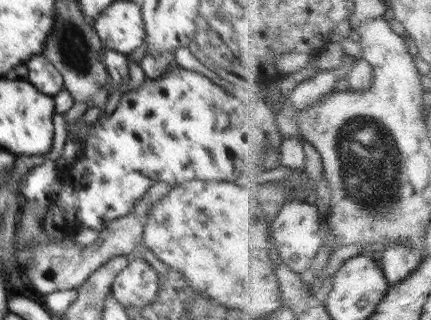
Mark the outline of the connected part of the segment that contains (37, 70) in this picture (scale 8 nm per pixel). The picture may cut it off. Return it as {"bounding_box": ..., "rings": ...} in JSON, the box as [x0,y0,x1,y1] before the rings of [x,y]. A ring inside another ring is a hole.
{"bounding_box":[23,55,64,97],"rings":[[[33,55],[26,60],[25,66],[28,72],[23,80],[29,81],[39,92],[54,97],[64,88],[61,73],[45,55]]]}

